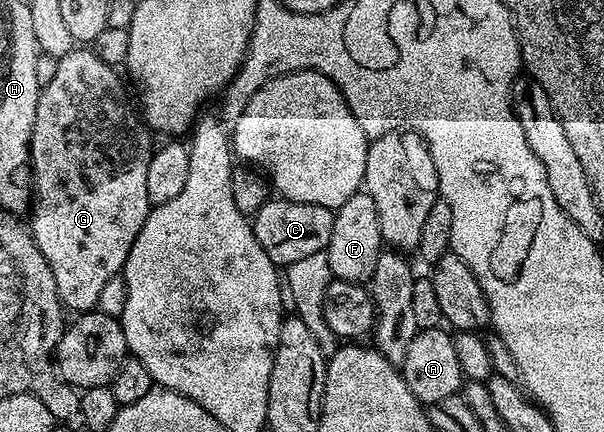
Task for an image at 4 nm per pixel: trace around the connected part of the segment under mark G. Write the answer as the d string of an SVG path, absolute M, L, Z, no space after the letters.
M76 46L72 48L69 54L58 57L57 74L53 74L51 81L42 85L39 89L37 114L31 131L29 167L33 181L33 199L29 205L29 217L31 216L29 231L31 237L35 239L37 250L41 250L45 262L49 262L49 270L53 270L60 304L63 305L64 309L71 311L72 308L72 313L75 314L92 311L98 305L95 303L98 302L99 295L106 290L107 283L114 276L116 279L122 273L125 262L129 258L129 250L133 246L137 234L141 234L141 226L145 226L145 218L151 213L153 207L145 190L145 177L149 175L149 162L153 151L153 143L151 144L153 133L143 123L140 113L134 107L131 109L127 105L127 100L123 97L123 84L119 81L119 76L115 72L118 71L112 65L101 62L101 58L97 58L95 51L87 46Z

